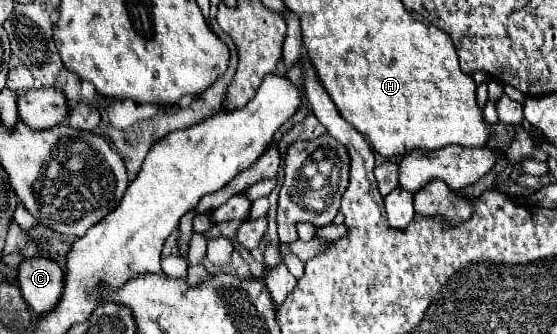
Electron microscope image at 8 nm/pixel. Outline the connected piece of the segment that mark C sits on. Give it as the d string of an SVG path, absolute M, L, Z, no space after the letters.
M26 258L18 266L18 284L22 296L26 304L38 314L44 314L56 306L62 294L62 282L64 272L52 258Z

